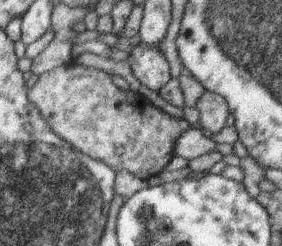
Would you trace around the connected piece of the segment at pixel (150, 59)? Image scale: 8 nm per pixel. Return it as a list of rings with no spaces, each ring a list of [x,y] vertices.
[[[142,44],[131,52],[126,61],[137,80],[149,90],[160,91],[172,78],[164,54],[155,47]]]

